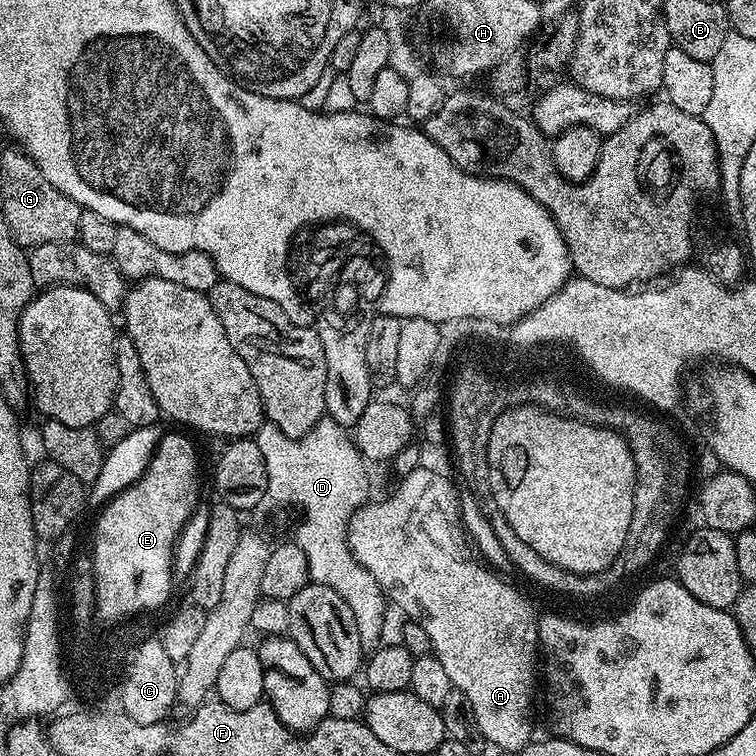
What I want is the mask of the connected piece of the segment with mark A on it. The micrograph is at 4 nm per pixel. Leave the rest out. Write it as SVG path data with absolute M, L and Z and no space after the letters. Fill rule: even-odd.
M421 466L416 468L410 474L406 474L399 481L396 493L392 496L392 504L388 500L376 500L363 504L348 522L348 545L352 547L354 558L370 574L374 574L374 582L384 589L384 595L389 601L392 600L405 613L403 614L409 620L416 620L430 634L432 643L432 655L442 662L442 667L446 669L446 675L450 677L450 682L454 688L462 690L466 698L470 698L470 706L474 710L474 718L478 722L478 730L482 730L485 741L496 748L501 748L504 752L512 754L520 753L523 748L533 739L532 733L532 687L538 680L538 641L536 638L536 625L538 623L537 613L532 613L528 609L528 604L524 601L524 596L520 592L515 592L504 580L499 580L497 573L491 567L485 566L479 559L472 560L474 557L473 549L466 539L466 533L461 525L460 502L457 489L452 489L452 484L440 472L435 472L432 468Z

